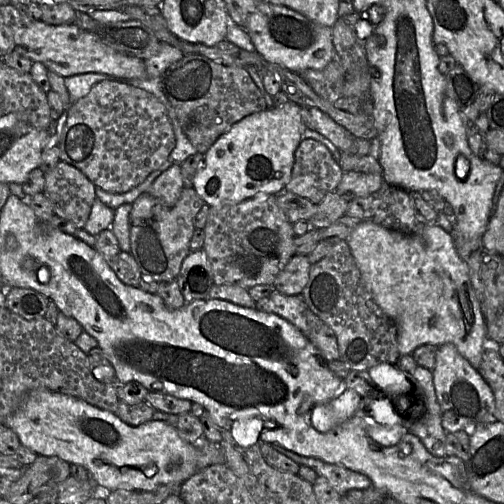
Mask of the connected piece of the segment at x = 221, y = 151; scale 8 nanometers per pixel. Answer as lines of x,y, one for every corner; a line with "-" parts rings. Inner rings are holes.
293,101
281,107
273,106
246,116
222,134
204,154
203,162
194,177
193,188
200,198
210,207
221,207
241,203
260,193
282,193
291,177
295,151
303,139
301,108

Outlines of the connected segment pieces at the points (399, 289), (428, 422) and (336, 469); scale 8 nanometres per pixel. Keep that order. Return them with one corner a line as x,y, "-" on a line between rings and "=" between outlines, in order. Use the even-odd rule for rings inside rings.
365,220
353,229
346,241
367,289
397,326
400,356
411,355
421,345
451,343
478,370
488,345
485,319
469,278
468,266
457,252
453,235
437,225
425,225
421,235
403,235
=
418,366
411,374
417,382
416,406
409,433
419,438
427,451
435,457
445,457
446,431
442,427
441,409
437,401
432,371
=
277,443
269,444
278,452
298,463
298,465
312,468
318,476
324,477
330,486
340,495
351,489
365,490
372,486
371,480
364,474
340,465
327,463
318,458
302,456

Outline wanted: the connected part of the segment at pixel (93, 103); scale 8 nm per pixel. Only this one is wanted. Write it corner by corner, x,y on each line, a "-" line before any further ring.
105,80
97,83
90,92
68,108
68,117
60,136
60,160
79,169
96,187
110,193
125,193
142,183
147,176
162,166
175,147
176,139
165,106
151,93
134,87
124,80

